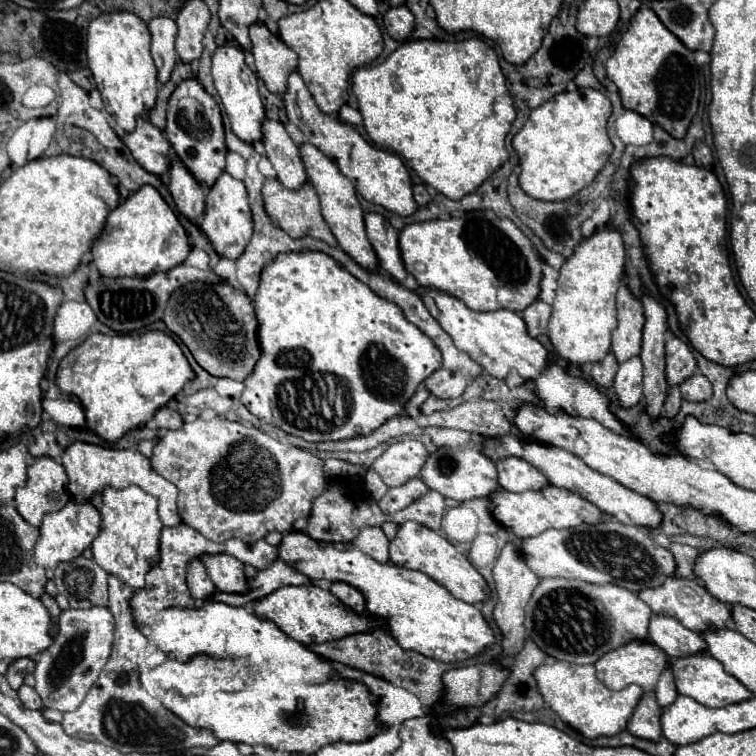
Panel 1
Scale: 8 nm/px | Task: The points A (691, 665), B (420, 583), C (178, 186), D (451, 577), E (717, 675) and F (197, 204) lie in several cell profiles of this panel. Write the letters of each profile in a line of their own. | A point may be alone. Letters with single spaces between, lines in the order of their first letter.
A E
B
C F
D

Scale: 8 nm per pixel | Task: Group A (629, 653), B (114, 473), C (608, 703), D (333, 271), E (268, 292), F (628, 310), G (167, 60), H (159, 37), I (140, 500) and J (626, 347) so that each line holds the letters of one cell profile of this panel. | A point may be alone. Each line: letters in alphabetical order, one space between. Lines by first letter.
A
B
C
D E
F J
G H
I

